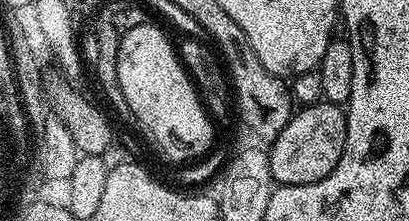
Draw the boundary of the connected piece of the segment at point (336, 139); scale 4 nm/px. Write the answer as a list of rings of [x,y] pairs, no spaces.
[[[314,102],[292,113],[291,119],[269,146],[271,177],[281,186],[304,186],[325,180],[345,152],[347,112],[338,102]]]

